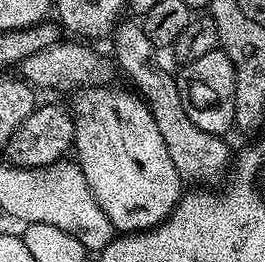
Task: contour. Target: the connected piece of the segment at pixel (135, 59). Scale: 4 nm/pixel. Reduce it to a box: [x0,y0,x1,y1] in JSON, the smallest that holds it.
[113,21,233,185]

